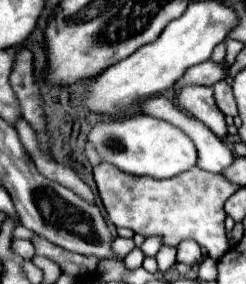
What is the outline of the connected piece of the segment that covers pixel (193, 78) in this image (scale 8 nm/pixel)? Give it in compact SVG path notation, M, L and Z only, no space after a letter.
M202 62L202 64L196 64L192 68L186 70L186 74L176 82L174 88L180 88L184 84L204 84L204 86L212 86L214 82L226 78L230 72L230 66L226 64L218 64L218 62Z

